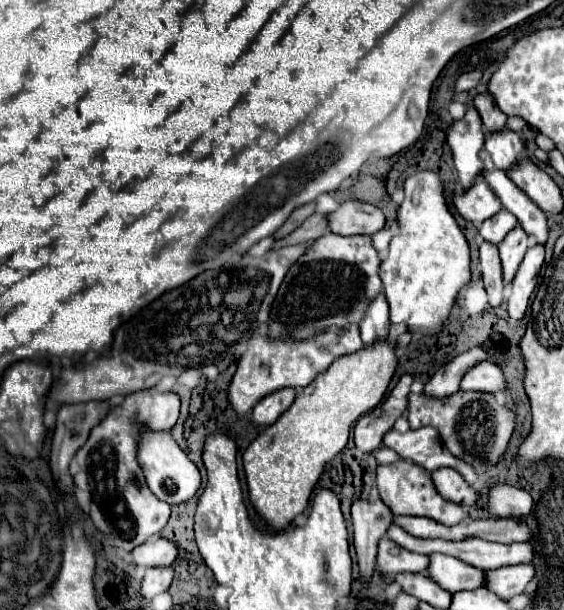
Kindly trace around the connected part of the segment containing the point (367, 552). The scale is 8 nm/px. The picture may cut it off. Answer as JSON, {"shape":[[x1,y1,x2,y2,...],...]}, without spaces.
{"shape":[[355,499,351,505,351,519,353,519,353,545,357,553,359,575,363,581,369,581,375,569,377,543,391,525,393,513,381,499,377,501]]}

